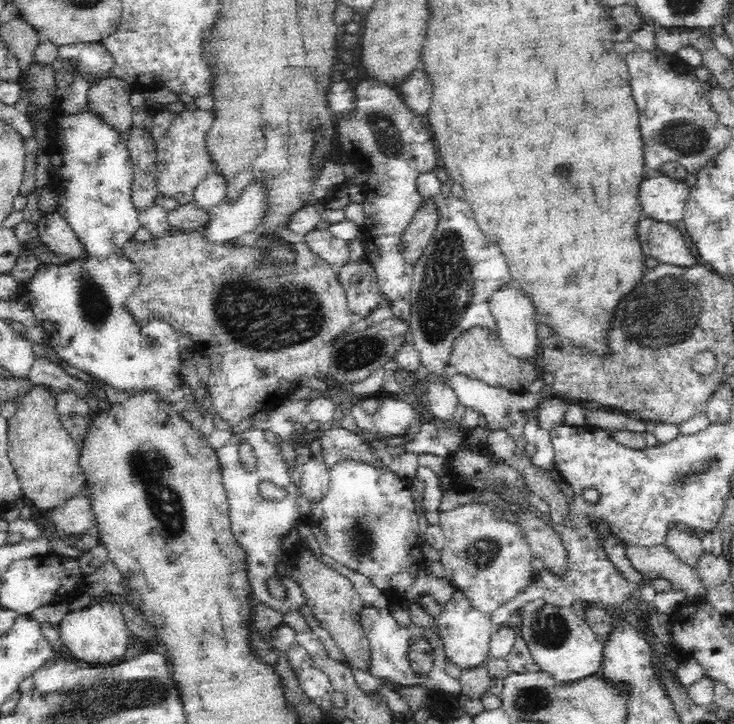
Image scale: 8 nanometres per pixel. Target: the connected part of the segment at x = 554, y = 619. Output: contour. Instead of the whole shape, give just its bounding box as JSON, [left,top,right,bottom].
[521,603,602,682]

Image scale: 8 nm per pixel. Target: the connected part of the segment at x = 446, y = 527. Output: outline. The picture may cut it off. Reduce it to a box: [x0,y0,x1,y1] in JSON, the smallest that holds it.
[439,502,537,615]

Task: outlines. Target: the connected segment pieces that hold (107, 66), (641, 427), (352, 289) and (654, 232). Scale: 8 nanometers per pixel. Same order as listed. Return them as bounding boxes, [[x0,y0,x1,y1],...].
[[58,43,114,76],[586,407,650,434],[337,260,386,318],[638,218,696,267]]

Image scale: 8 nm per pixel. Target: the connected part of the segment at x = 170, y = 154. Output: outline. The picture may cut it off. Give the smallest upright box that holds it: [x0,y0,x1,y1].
[156,109,215,205]

